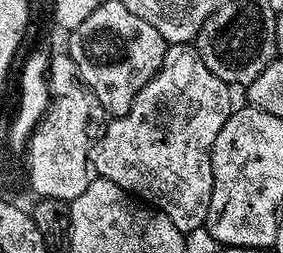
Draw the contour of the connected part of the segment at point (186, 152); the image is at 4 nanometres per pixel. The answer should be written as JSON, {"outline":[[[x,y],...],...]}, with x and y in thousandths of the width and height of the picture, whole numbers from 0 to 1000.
{"outline":[[[611,170],[597,182],[594,206],[580,217],[572,257],[558,273],[558,289],[530,320],[516,320],[516,336],[488,368],[488,383],[473,383],[473,399],[459,415],[459,431],[438,455],[413,455],[392,474],[396,486],[357,514],[346,545],[336,553],[325,605],[318,617],[318,660],[350,704],[375,715],[403,715],[403,731],[417,731],[431,751],[452,759],[456,771],[484,791],[505,794],[519,814],[572,838],[587,858],[601,858],[601,874],[615,874],[615,889],[629,889],[629,905],[654,921],[721,893],[735,830],[742,826],[742,763],[749,759],[749,577],[770,542],[770,526],[784,518],[784,494],[799,494],[799,478],[816,462],[827,435],[827,403],[820,407],[820,375],[809,332],[784,324],[770,304],[756,304],[756,289],[742,289],[742,273],[728,273],[728,257],[714,241],[714,225],[693,206],[678,170]]]}

